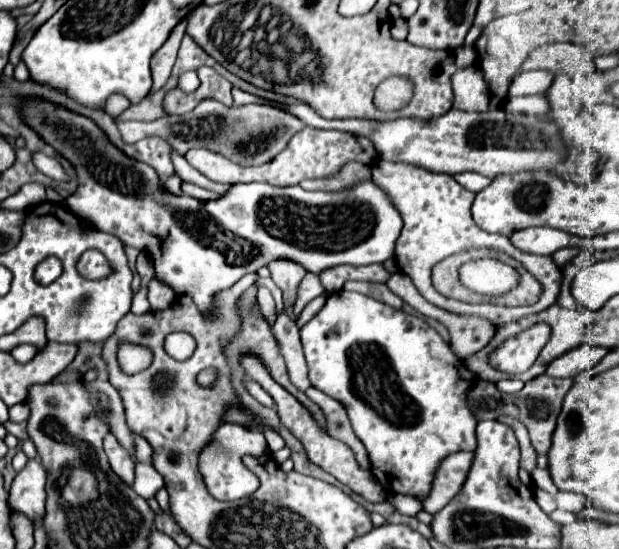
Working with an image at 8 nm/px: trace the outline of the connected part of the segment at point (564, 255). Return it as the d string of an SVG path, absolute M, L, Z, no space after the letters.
M564 248L564 250L558 250L558 252L554 254L554 260L556 260L556 264L562 268L562 266L566 266L574 256L578 256L578 252L580 252L580 248Z

